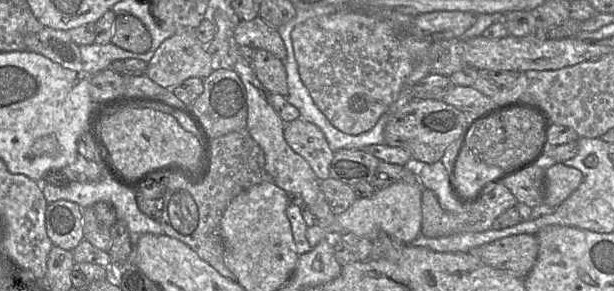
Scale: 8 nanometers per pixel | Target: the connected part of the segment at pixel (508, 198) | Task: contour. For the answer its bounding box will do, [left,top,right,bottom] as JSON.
[421,184,517,238]

